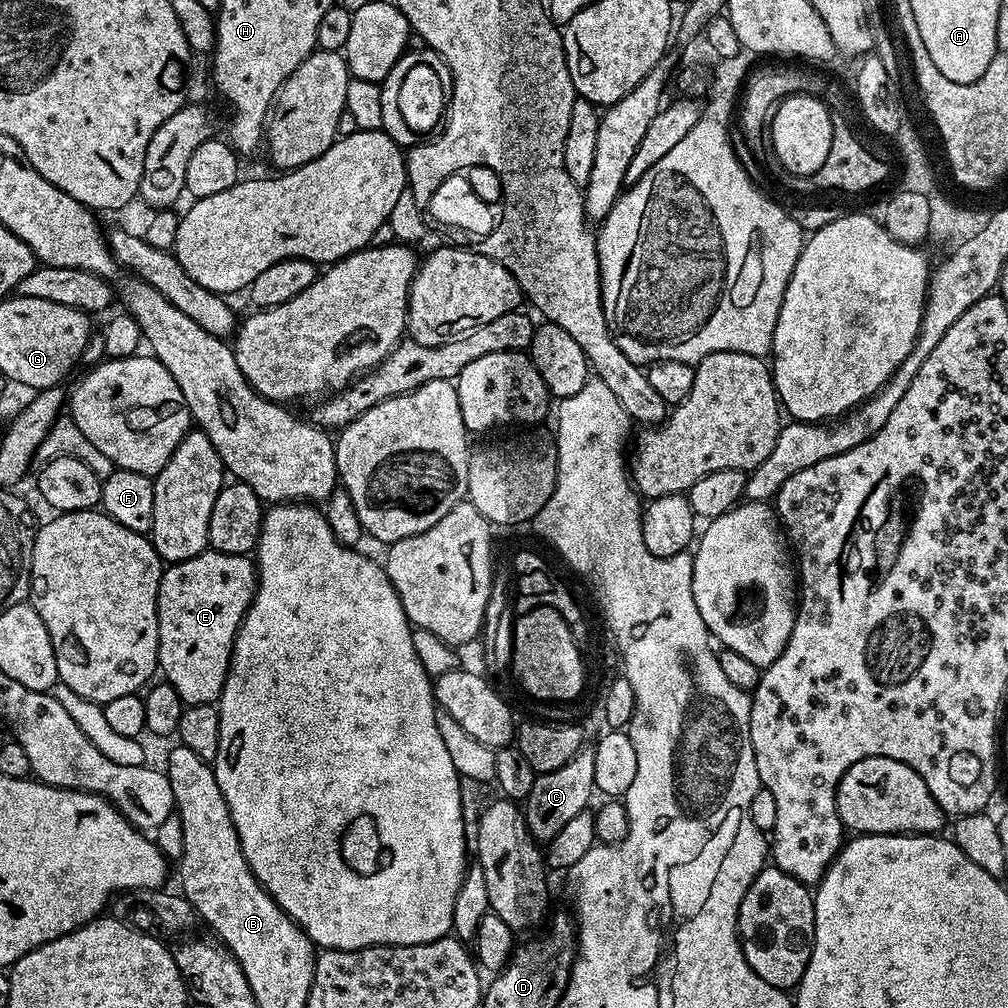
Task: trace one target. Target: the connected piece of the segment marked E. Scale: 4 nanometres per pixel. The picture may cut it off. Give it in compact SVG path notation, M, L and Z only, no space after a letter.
M205 550L179 564L163 569L158 590L158 661L163 679L174 686L185 705L211 704L219 701L226 682L228 664L232 660L232 643L244 621L256 593L256 565L251 555L235 556L225 552Z

